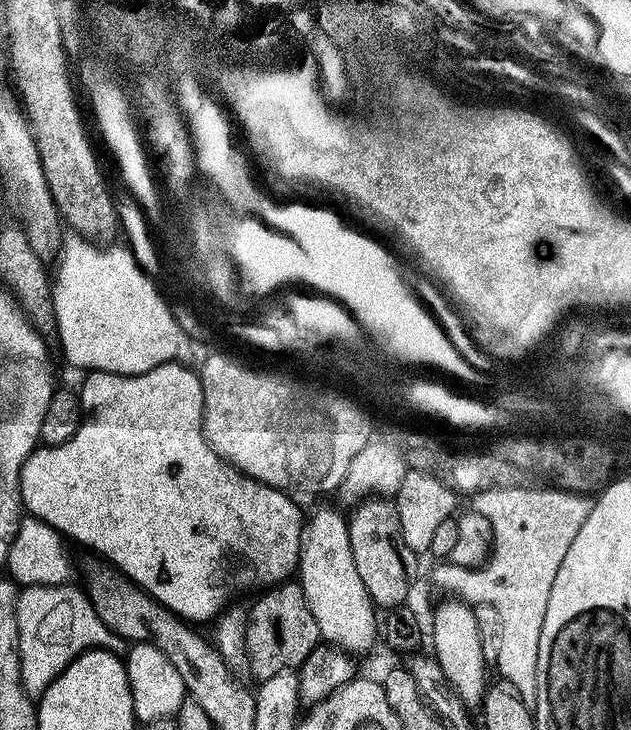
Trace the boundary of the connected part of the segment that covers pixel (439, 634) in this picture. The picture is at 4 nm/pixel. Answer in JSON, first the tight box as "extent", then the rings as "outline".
{"extent":[432,598,490,710],"outline":[[[444,598],[432,616],[432,649],[438,666],[445,676],[447,687],[464,708],[472,710],[476,704],[483,705],[484,689],[490,682],[489,669],[483,658],[483,642],[480,640],[479,624],[471,604],[459,598]]]}

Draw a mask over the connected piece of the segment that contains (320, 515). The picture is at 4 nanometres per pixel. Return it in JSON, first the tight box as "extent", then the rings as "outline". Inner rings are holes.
{"extent":[298,508,378,654],"outline":[[[320,508],[309,520],[307,517],[300,541],[298,583],[306,594],[314,622],[318,622],[321,641],[343,648],[349,654],[371,650],[372,643],[378,640],[378,612],[362,578],[358,578],[344,514],[332,508]]]}

